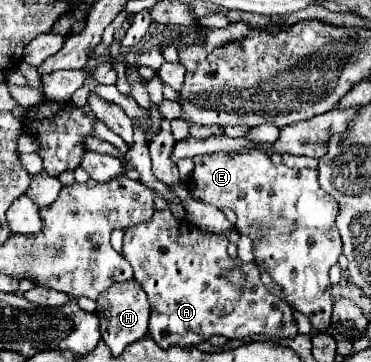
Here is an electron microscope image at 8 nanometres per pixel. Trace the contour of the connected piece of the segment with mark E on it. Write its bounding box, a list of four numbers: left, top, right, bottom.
[189,153,341,331]

